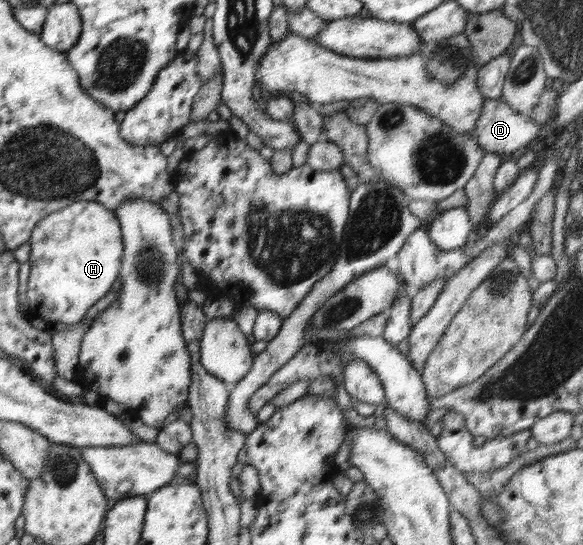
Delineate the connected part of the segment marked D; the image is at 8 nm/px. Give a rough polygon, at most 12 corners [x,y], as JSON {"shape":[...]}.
{"shape":[[498,97],[486,99],[473,135],[507,158],[543,126]]}

